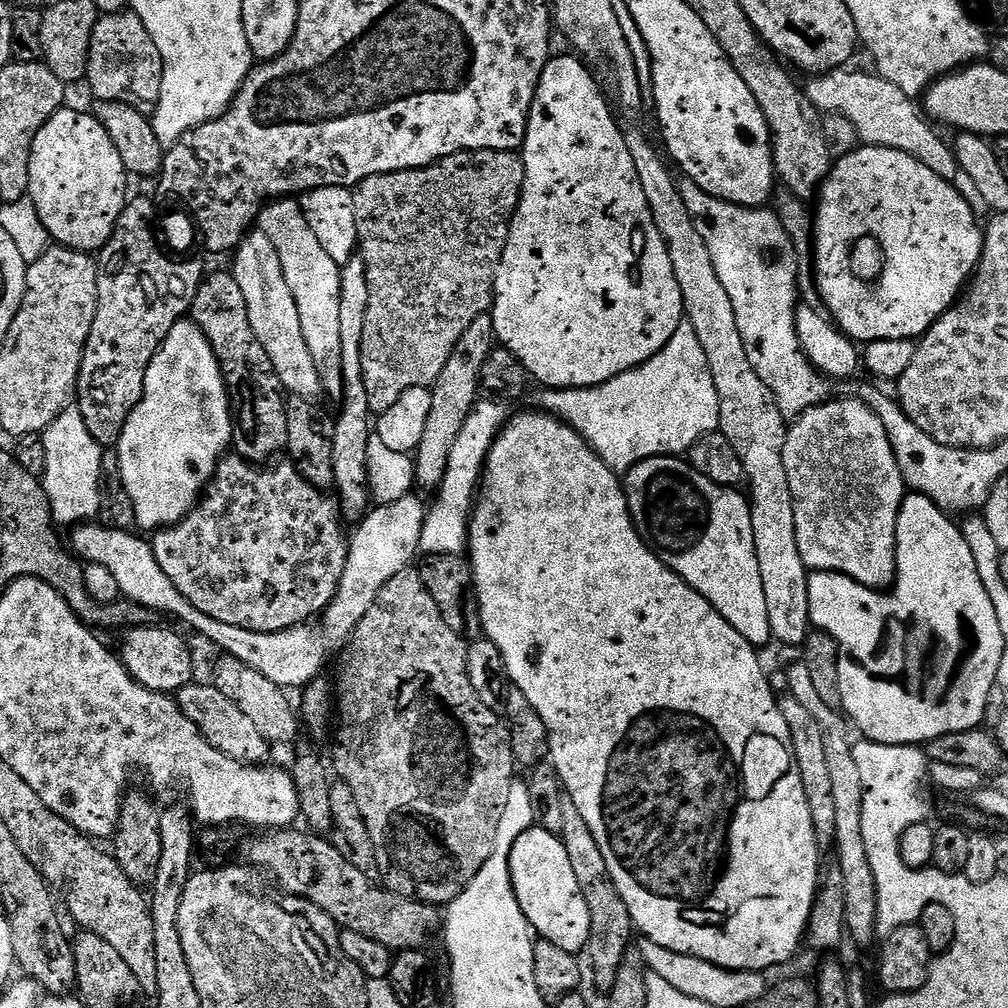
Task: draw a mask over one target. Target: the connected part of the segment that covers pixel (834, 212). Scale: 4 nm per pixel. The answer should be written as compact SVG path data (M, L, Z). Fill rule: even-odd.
M861 146L850 154L839 157L828 171L828 177L818 189L820 205L814 208L814 279L820 292L820 299L827 315L838 325L841 332L853 342L871 342L873 340L910 340L915 341L929 332L932 324L942 313L956 303L962 289L969 283L980 263L984 249L984 228L976 221L976 212L972 204L956 189L951 180L938 178L930 166L922 166L918 158L906 154L897 148L878 148Z

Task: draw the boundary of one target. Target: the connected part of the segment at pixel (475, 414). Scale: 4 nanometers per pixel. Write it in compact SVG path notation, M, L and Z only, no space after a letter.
M480 398L477 399L475 406L472 407L472 412L466 418L466 426L462 426L462 434L458 434L458 442L454 442L454 450L450 450L450 462L446 466L446 478L441 482L438 489L440 497L433 504L430 504L424 517L420 552L425 557L458 556L469 547L470 521L473 514L474 501L478 496L478 485L481 483L484 474L484 463L488 461L488 451L492 448L496 437L499 436L500 429L510 419L510 412L507 412L503 406L505 407L503 403L497 402L495 399Z

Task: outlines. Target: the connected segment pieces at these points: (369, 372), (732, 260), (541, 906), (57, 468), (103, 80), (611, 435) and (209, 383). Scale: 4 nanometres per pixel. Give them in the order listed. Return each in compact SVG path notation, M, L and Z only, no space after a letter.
M483 148L477 152L456 152L425 168L411 168L405 172L387 172L371 176L356 185L352 196L354 202L354 218L357 222L359 236L358 250L362 255L366 268L366 282L369 283L369 306L366 308L366 330L362 330L362 382L366 386L366 398L370 402L373 413L379 414L390 410L406 390L415 388L431 389L436 383L446 362L450 362L450 354L454 346L466 334L470 322L474 318L485 315L492 307L492 298L496 290L496 271L500 269L502 254L506 250L506 242L510 234L512 215L520 205L520 195L524 189L524 158L516 152L495 152Z
M687 178L681 179L679 185L682 202L686 202L686 210L690 210L690 218L694 218L694 226L698 226L698 234L702 234L703 240L706 241L706 250L710 250L714 270L718 270L718 282L722 282L726 294L730 294L730 302L734 305L734 318L738 318L738 334L742 334L742 342L746 346L746 358L750 358L750 366L754 366L754 374L758 374L758 378L766 382L778 410L786 418L801 416L807 408L824 403L830 396L829 377L818 372L810 363L804 349L800 347L800 338L796 329L802 257L796 252L794 242L790 242L790 234L786 234L786 226L782 226L782 222L771 207L743 208L719 200L706 194L702 186Z
M533 826L520 835L510 854L510 874L518 906L526 914L528 925L539 939L554 942L562 950L583 953L592 936L590 906L574 878L574 866L570 866L570 854L566 854L564 841L555 832Z
M74 404L67 406L43 433L43 438L47 470L42 483L51 504L54 521L62 526L76 526L95 519L103 509L101 458L104 450L86 429L80 408Z
M109 12L97 19L90 42L86 77L86 84L92 87L96 100L126 102L126 106L134 106L139 112L151 114L160 101L163 73L162 54L158 54L158 46L154 46L150 30L142 26L142 18L138 18L135 12Z
M687 322L678 326L674 338L654 358L610 382L602 382L593 388L557 388L541 391L539 407L557 416L576 431L592 449L617 474L627 474L638 462L655 456L679 457L686 454L702 437L717 431L720 426L720 403L714 386L714 374L710 374L710 362L706 362L706 350Z
M190 318L179 320L166 334L158 354L146 370L144 393L134 406L122 438L114 451L120 463L120 477L126 494L134 506L136 528L145 528L148 534L171 528L185 520L201 499L202 493L212 483L212 475L224 459L232 444L234 417L228 399L228 387L224 385L224 375L218 358L206 334Z

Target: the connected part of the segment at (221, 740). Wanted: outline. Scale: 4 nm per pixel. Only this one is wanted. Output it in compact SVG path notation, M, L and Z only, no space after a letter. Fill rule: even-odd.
M193 682L182 687L176 693L177 709L184 717L192 723L192 726L202 733L203 737L215 749L226 754L232 760L249 766L260 766L267 763L271 745L262 738L257 726L251 721L226 694L222 693L215 684L199 684Z

